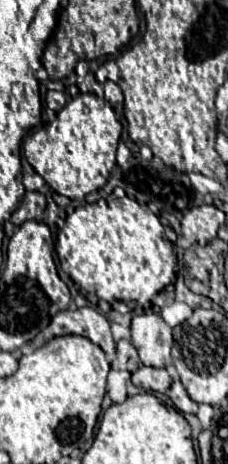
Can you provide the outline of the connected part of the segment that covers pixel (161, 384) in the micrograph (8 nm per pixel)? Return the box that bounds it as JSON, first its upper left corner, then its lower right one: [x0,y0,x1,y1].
[131,367,171,393]

